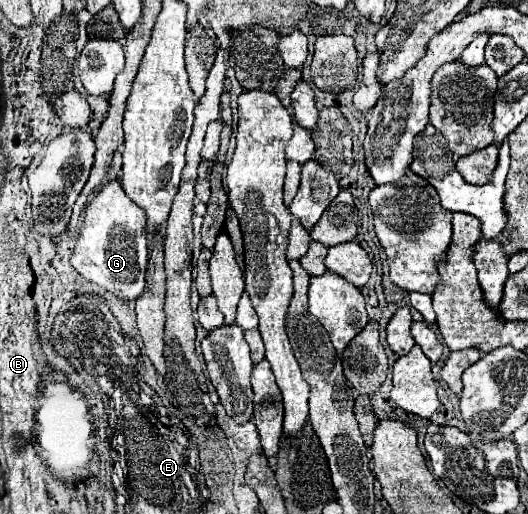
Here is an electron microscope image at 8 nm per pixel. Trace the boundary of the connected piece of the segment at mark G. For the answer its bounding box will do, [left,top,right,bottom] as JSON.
[70,180,148,302]

